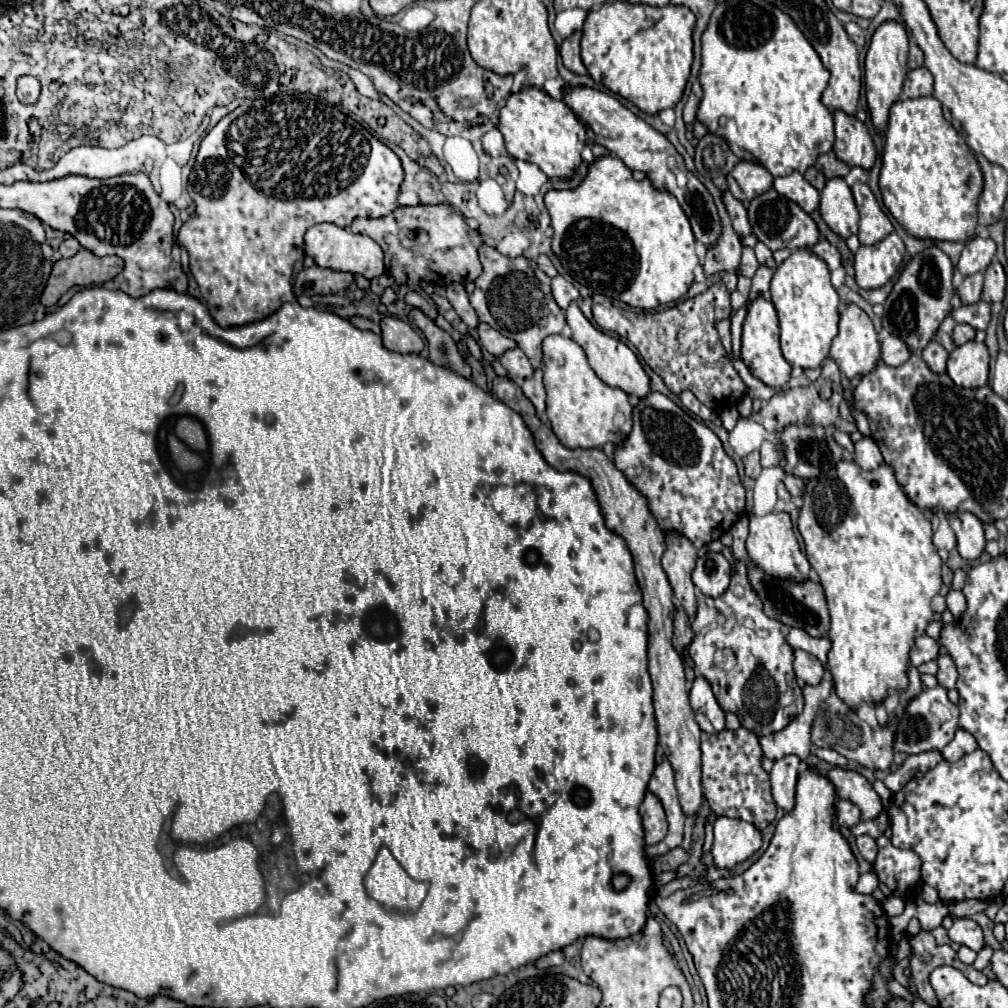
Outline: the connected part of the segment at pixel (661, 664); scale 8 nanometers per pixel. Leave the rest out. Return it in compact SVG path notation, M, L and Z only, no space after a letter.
M532 422L532 434L536 440L538 450L542 456L556 466L558 470L566 472L578 472L580 476L586 476L594 492L598 496L598 504L602 508L602 514L606 518L606 526L622 536L632 552L636 578L640 584L640 590L644 594L644 608L648 612L648 668L652 676L654 686L654 710L656 710L656 722L658 722L658 740L664 748L666 758L670 760L674 774L676 774L676 788L680 792L680 804L686 814L696 814L700 802L702 802L702 786L700 786L700 726L694 720L694 712L690 708L688 692L686 692L686 678L684 678L684 666L676 650L672 648L672 626L674 626L674 602L672 602L672 586L662 570L660 558L666 550L666 538L664 532L658 528L654 516L648 512L646 498L624 478L620 470L606 458L606 454L598 448L592 450L570 450L558 448L560 442L554 436L554 432L544 422Z

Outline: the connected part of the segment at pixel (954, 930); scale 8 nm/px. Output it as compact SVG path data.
M954 918L952 928L948 930L948 936L952 942L964 944L968 948L972 948L974 952L980 952L984 948L984 936L980 926L970 920L970 918Z

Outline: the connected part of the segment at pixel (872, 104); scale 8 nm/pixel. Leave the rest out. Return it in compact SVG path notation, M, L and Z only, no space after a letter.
M888 20L882 22L872 40L870 40L870 48L866 54L866 62L864 62L864 78L866 78L866 100L868 100L868 110L872 116L874 126L878 128L878 132L882 132L888 124L888 112L892 108L892 104L898 100L898 96L902 94L902 84L904 84L904 76L908 72L906 66L908 60L908 32L900 22Z

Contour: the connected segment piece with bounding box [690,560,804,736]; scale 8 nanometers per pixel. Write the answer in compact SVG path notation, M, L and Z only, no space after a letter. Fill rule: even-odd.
M742 560L734 562L734 570L736 572L732 574L730 586L722 596L712 598L712 596L704 596L700 592L696 594L698 596L698 612L692 622L694 640L690 644L690 658L694 660L696 670L710 682L712 692L714 692L718 704L722 706L722 710L734 712L740 718L740 724L744 728L752 730L756 736L766 736L766 734L784 730L798 714L802 714L804 696L802 696L802 688L792 672L792 652L794 650L786 642L786 634L790 628L786 624L780 624L780 620L768 618L764 614L762 602L748 580L748 570Z

